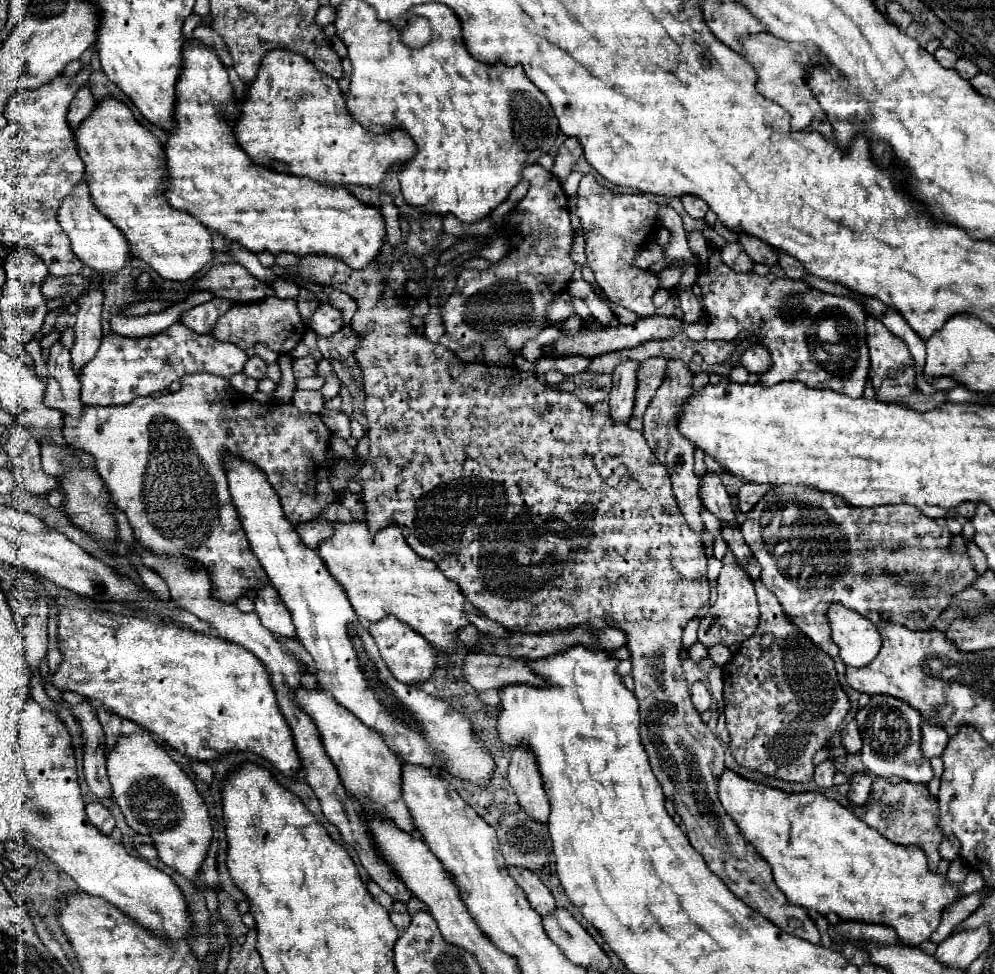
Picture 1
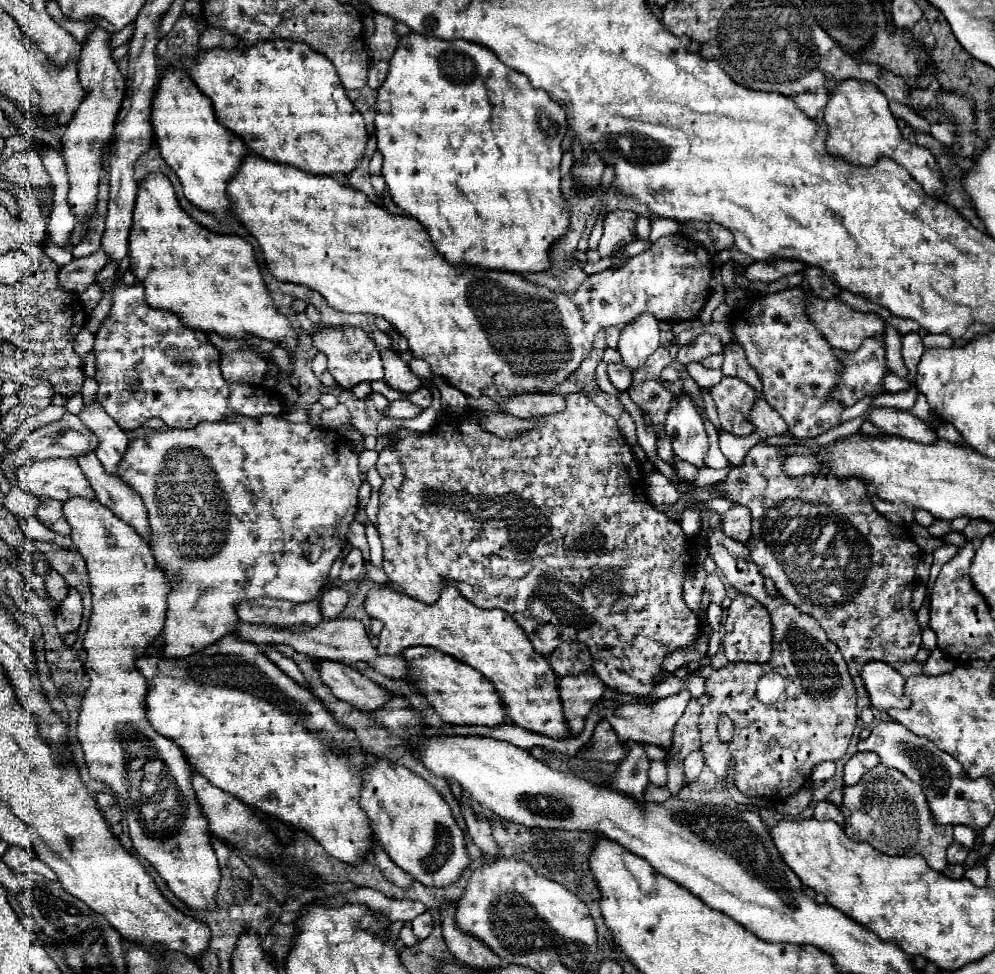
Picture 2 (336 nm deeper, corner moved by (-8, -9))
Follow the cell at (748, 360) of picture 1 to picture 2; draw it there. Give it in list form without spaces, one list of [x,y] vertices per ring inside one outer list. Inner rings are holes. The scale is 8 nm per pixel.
[[[722,377],[718,385],[712,387],[712,397],[718,407],[720,425],[724,431],[744,437],[754,431],[748,421],[748,411],[754,403],[754,389],[740,377]]]

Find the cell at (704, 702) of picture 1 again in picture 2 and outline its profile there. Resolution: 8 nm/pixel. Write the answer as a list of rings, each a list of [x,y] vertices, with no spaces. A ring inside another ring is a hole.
[[[694,749],[686,759],[684,759],[684,785],[692,783],[698,779],[700,771],[704,769],[704,755],[700,749]]]

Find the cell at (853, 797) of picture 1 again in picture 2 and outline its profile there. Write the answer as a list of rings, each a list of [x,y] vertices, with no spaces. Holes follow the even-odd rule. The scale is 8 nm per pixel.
[[[856,753],[850,757],[850,761],[844,767],[844,783],[856,785],[864,773],[874,769],[880,763],[876,753]]]

